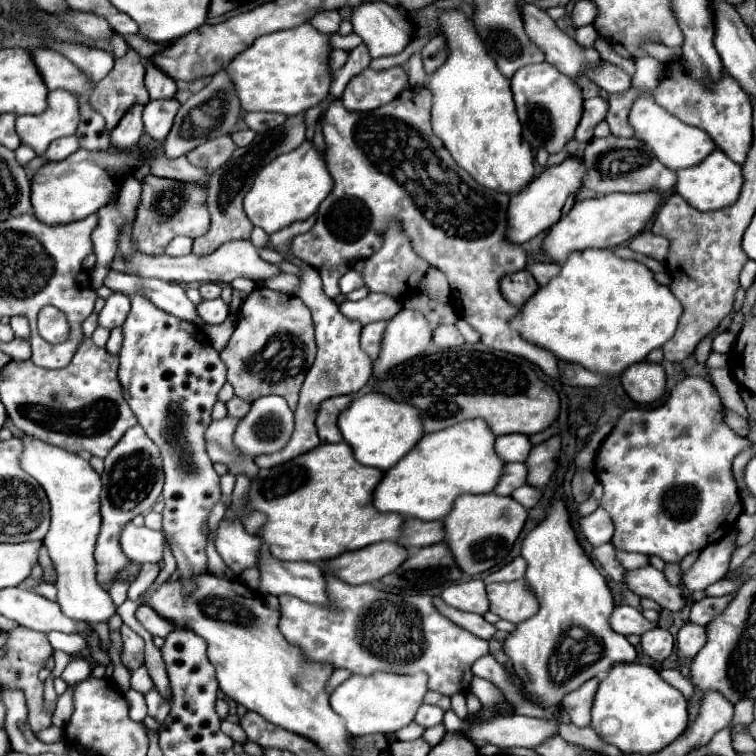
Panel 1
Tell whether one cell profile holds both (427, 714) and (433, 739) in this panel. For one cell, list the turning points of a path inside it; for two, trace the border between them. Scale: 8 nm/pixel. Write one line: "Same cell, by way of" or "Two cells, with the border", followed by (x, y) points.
Two cells, with the border (425, 730), (429, 729), (430, 727), (435, 727), (436, 725), (443, 724)

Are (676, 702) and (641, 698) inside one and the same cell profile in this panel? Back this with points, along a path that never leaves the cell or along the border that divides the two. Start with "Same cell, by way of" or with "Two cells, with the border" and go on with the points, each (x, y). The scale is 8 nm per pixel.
Same cell, by way of (659, 695)

